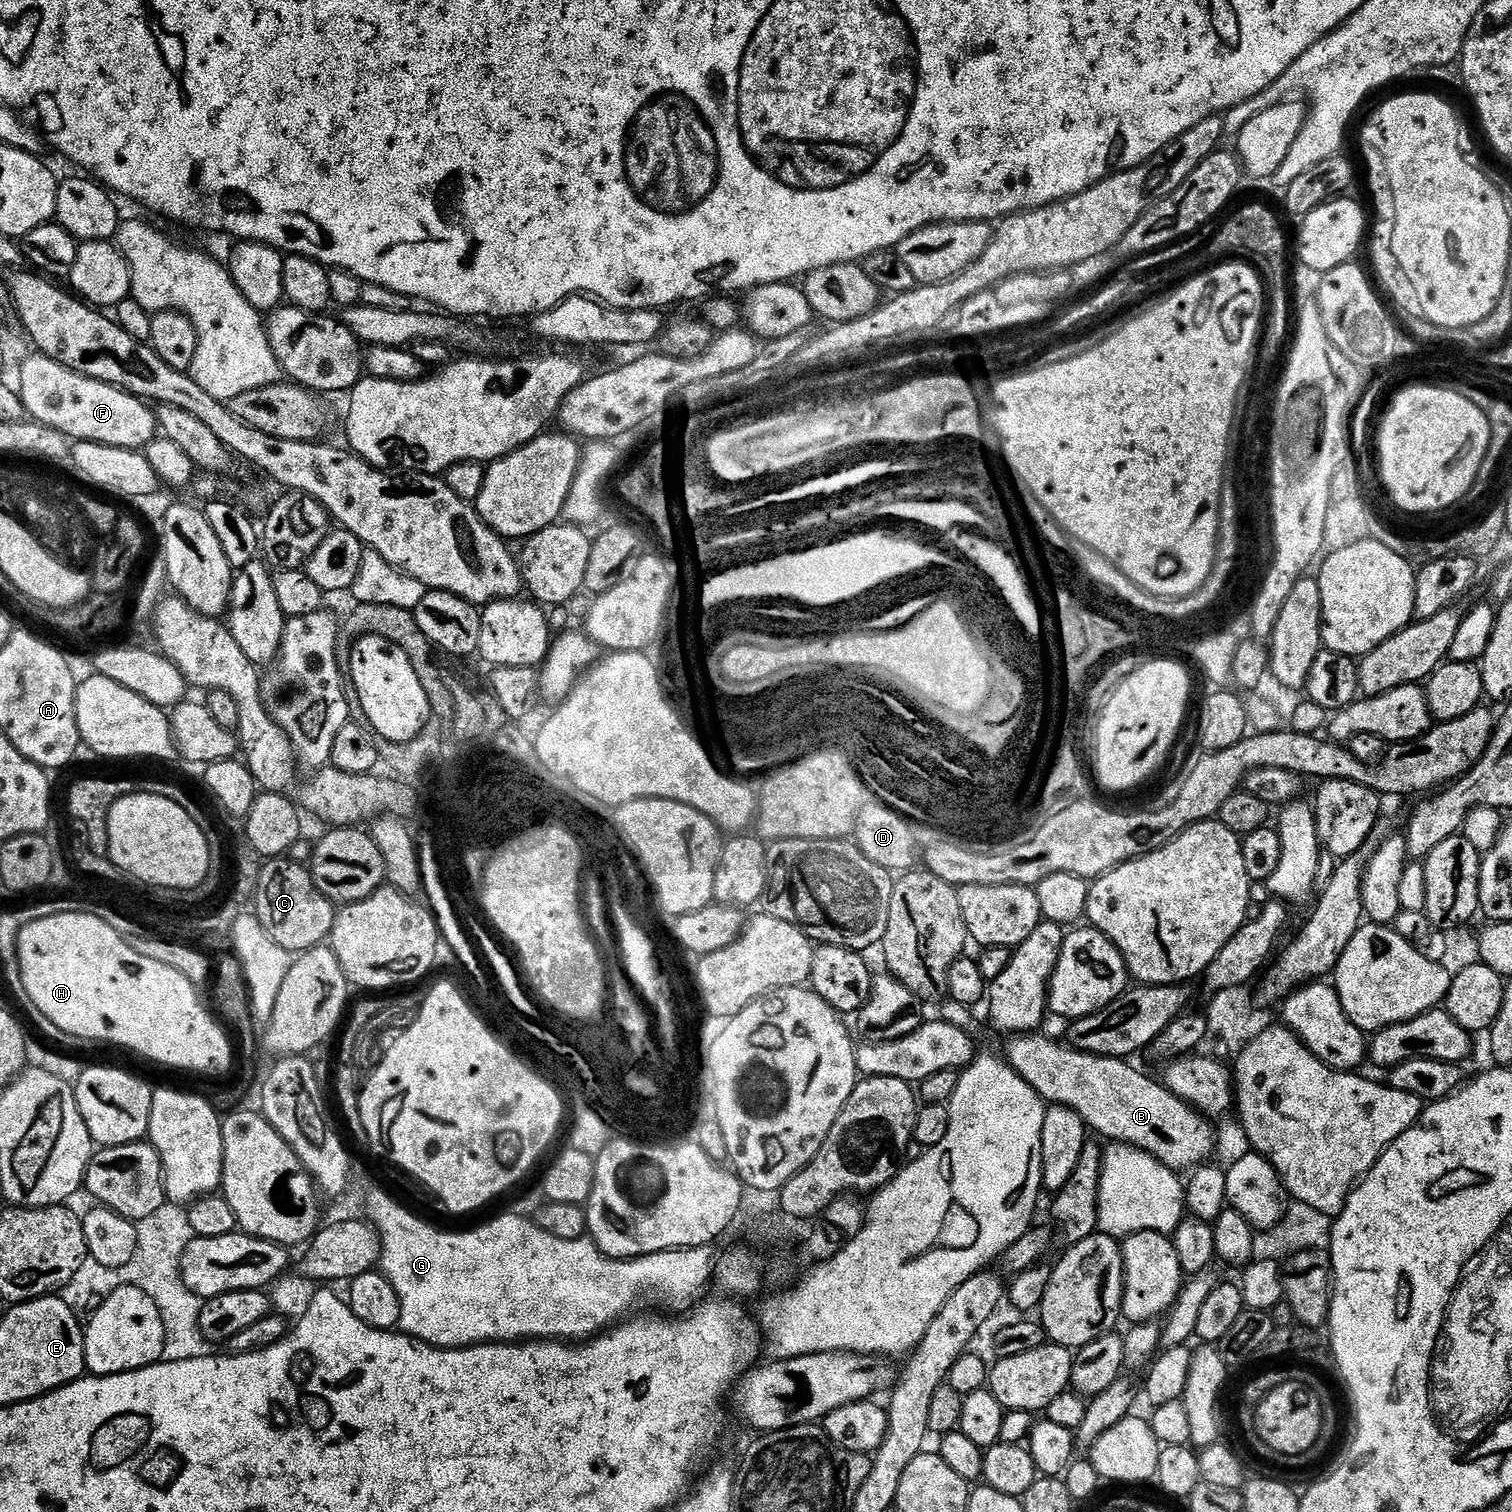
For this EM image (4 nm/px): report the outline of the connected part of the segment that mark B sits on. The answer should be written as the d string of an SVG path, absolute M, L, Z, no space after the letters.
M1016 1034L1008 1044L1006 1059L1011 1068L1049 1105L1060 1105L1074 1110L1084 1119L1087 1127L1105 1136L1105 1141L1131 1144L1149 1152L1158 1162L1170 1169L1191 1170L1207 1161L1214 1152L1214 1128L1192 1105L1175 1096L1159 1079L1151 1080L1144 1072L1131 1068L1129 1061L1115 1056L1095 1056L1068 1047L1067 1043L1055 1044L1041 1034Z

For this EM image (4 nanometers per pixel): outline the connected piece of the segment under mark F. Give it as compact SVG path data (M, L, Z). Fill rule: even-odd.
M39 354L24 356L20 365L18 393L25 413L35 423L58 430L76 442L89 440L115 448L144 450L157 439L156 413L137 396L106 382L86 378Z

